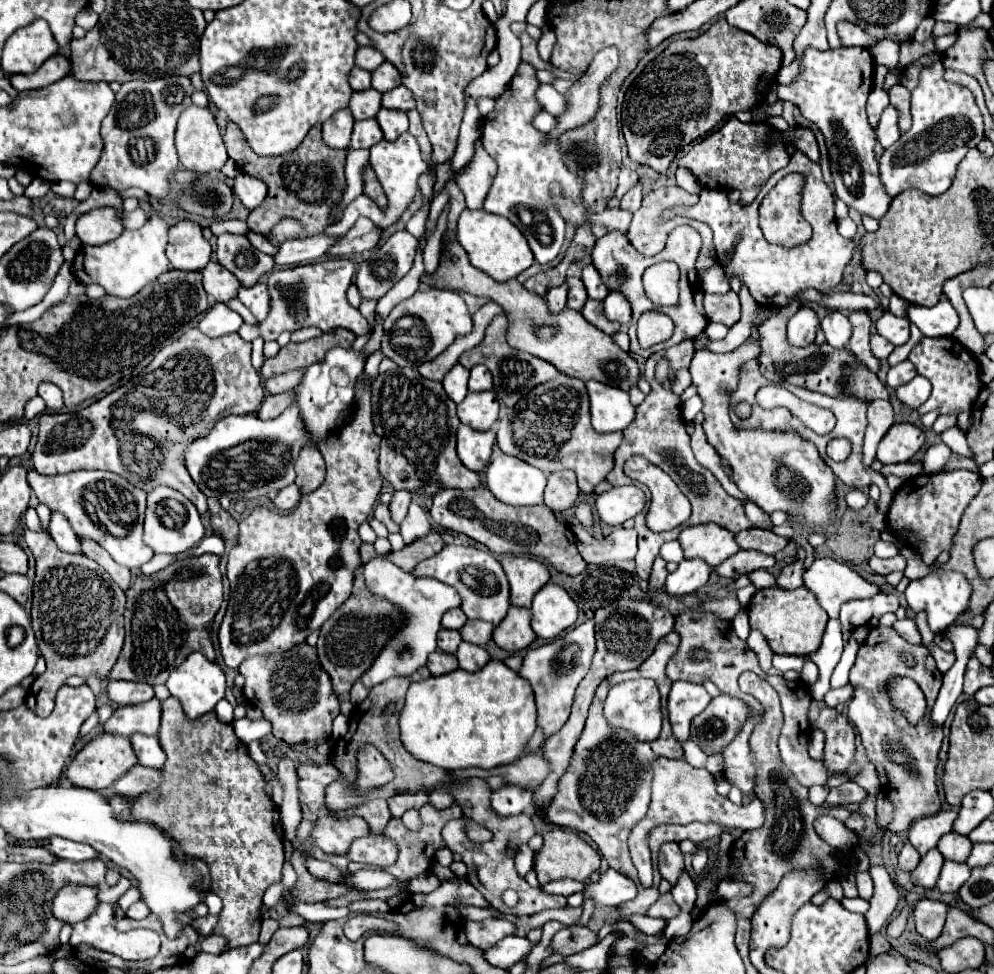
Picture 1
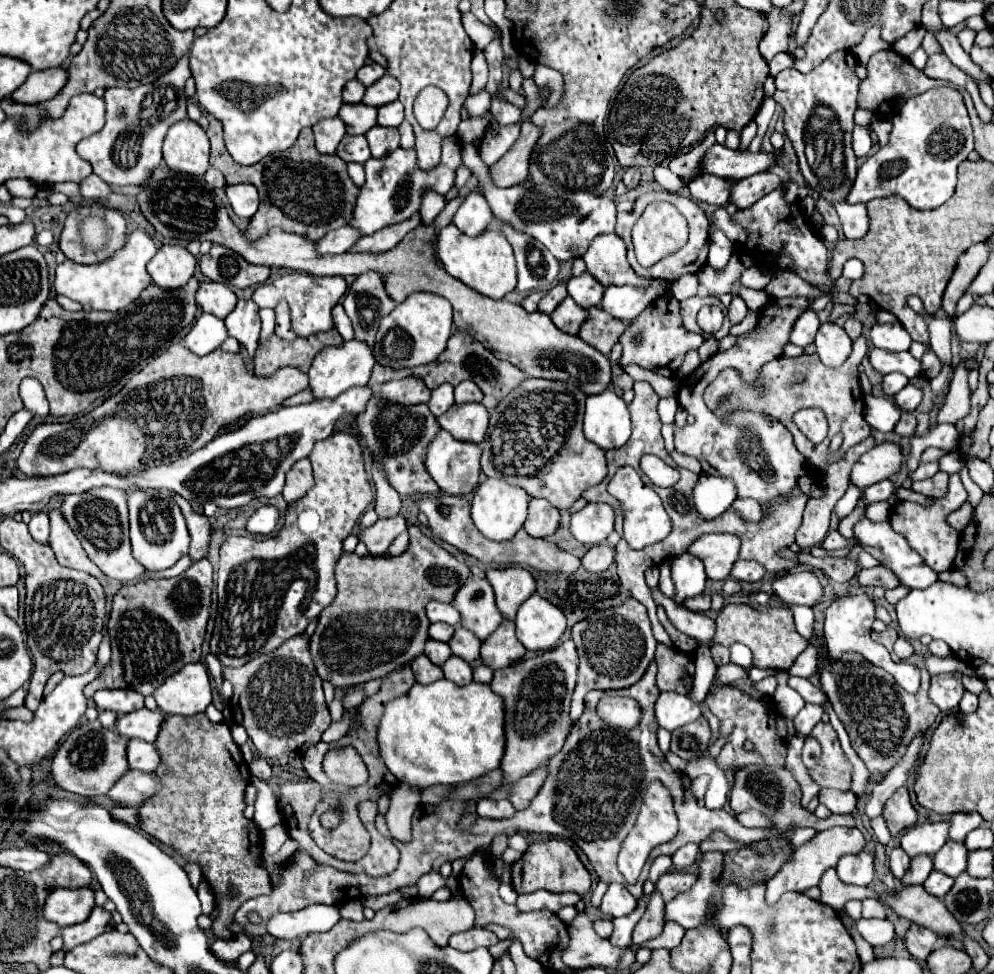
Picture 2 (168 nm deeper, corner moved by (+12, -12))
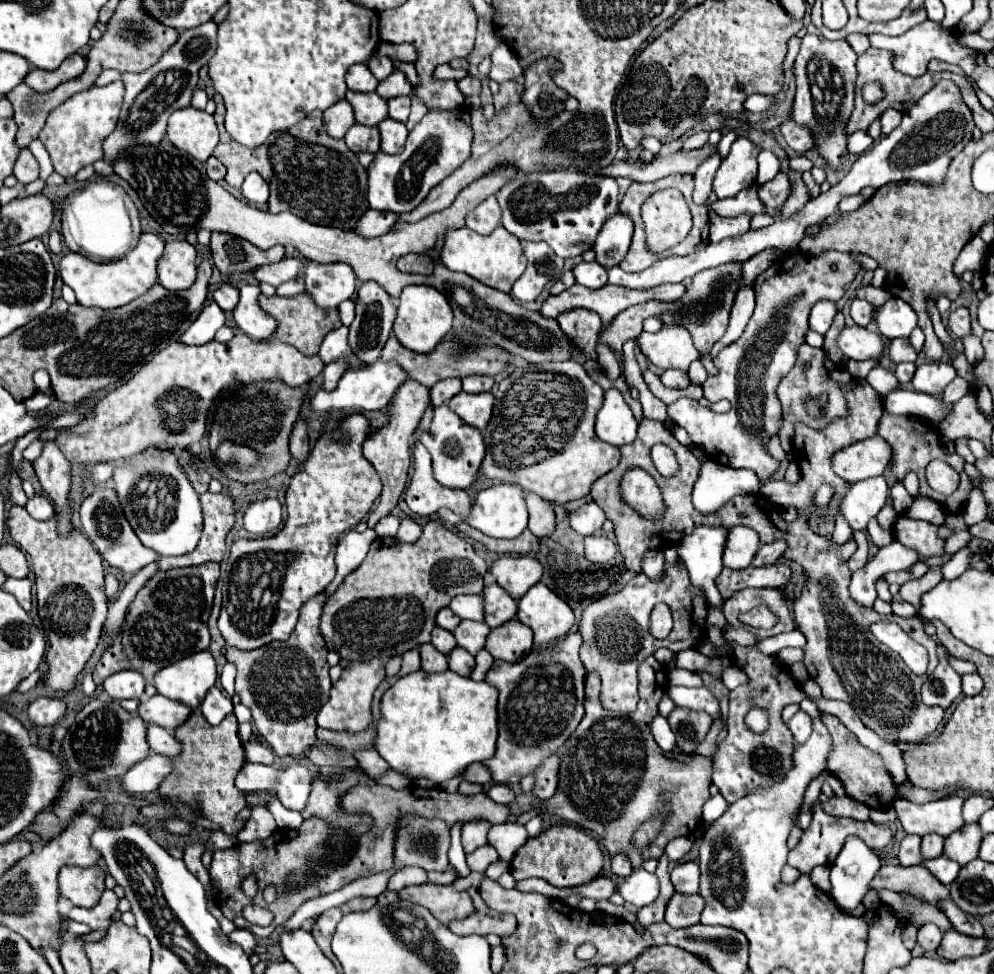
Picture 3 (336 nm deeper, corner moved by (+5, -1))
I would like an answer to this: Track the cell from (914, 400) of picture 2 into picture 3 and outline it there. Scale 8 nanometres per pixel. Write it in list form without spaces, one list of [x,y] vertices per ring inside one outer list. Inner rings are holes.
[[[931,361],[931,363],[921,363],[915,371],[913,377],[913,387],[915,391],[929,393],[929,395],[941,395],[947,383],[955,379],[955,369],[947,361]]]

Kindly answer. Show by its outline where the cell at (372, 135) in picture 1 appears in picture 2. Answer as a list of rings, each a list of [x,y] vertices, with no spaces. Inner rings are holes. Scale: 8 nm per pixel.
[[[346,134],[336,150],[336,154],[344,160],[344,162],[360,162],[364,164],[372,154],[368,150],[368,142],[364,136],[350,136]]]

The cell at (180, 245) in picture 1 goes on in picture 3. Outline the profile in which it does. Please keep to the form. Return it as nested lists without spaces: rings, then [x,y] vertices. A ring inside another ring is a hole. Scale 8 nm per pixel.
[[[169,241],[159,259],[159,285],[169,291],[189,289],[197,275],[197,251],[187,241]]]

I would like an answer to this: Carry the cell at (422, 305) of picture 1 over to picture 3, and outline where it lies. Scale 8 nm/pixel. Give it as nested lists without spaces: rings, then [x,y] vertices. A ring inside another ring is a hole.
[[[409,285],[401,293],[401,303],[397,309],[397,317],[393,323],[393,333],[399,337],[399,341],[415,351],[415,353],[431,353],[437,343],[451,331],[453,325],[453,311],[447,303],[447,299],[429,285]]]

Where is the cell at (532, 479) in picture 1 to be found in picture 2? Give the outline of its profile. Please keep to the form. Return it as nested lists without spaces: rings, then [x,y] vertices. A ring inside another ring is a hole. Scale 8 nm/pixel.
[[[486,478],[474,492],[472,498],[472,520],[476,528],[490,540],[508,540],[512,538],[518,528],[524,524],[526,514],[528,514],[528,502],[530,494],[524,492],[520,486],[512,486],[500,478]]]

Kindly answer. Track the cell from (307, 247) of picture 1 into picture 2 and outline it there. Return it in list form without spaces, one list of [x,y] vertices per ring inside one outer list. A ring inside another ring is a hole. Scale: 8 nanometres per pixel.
[[[342,226],[338,230],[332,230],[328,232],[324,238],[320,238],[316,242],[316,252],[320,252],[322,256],[324,254],[342,254],[342,252],[348,252],[348,248],[360,238],[358,232],[352,232],[352,228],[348,226]]]

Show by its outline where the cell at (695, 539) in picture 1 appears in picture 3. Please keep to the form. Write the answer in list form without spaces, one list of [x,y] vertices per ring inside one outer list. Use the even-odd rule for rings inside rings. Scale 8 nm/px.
[[[731,527],[731,537],[727,537],[723,565],[729,569],[747,569],[759,549],[761,549],[761,541],[753,529]]]

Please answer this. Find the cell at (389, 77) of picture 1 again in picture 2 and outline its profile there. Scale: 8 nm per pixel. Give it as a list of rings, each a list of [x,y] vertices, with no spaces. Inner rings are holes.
[[[384,74],[378,82],[374,82],[372,86],[366,88],[362,102],[368,106],[376,106],[376,108],[384,106],[398,98],[398,90],[400,90],[400,82],[388,74]]]

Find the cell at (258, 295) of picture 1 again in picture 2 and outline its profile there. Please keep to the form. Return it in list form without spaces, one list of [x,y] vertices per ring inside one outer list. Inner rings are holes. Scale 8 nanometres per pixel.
[[[238,300],[236,308],[224,320],[228,334],[234,336],[240,344],[244,344],[251,357],[258,348],[258,336],[260,336],[260,326],[262,326],[258,310],[260,308],[252,300]]]

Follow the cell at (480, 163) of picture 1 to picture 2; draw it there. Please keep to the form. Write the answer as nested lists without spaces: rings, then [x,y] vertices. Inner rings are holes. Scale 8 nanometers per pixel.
[[[472,190],[472,192],[468,192],[462,206],[454,214],[452,224],[456,224],[468,236],[478,236],[480,232],[484,232],[488,228],[492,218],[494,218],[494,214],[488,208],[488,202],[484,200],[484,196],[480,192]]]

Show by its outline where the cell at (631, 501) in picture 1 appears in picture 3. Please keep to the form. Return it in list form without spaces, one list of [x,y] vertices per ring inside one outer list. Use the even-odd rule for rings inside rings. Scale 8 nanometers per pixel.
[[[591,501],[583,507],[579,507],[577,511],[571,511],[569,513],[569,525],[575,533],[579,535],[593,535],[593,533],[599,533],[601,531],[601,525],[605,521],[605,513],[603,509]]]

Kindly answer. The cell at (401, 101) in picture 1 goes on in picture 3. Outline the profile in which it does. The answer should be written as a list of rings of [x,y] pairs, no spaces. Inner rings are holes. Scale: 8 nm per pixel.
[[[395,97],[395,99],[389,99],[387,103],[389,103],[389,117],[405,123],[409,117],[409,105],[411,105],[409,97]]]

